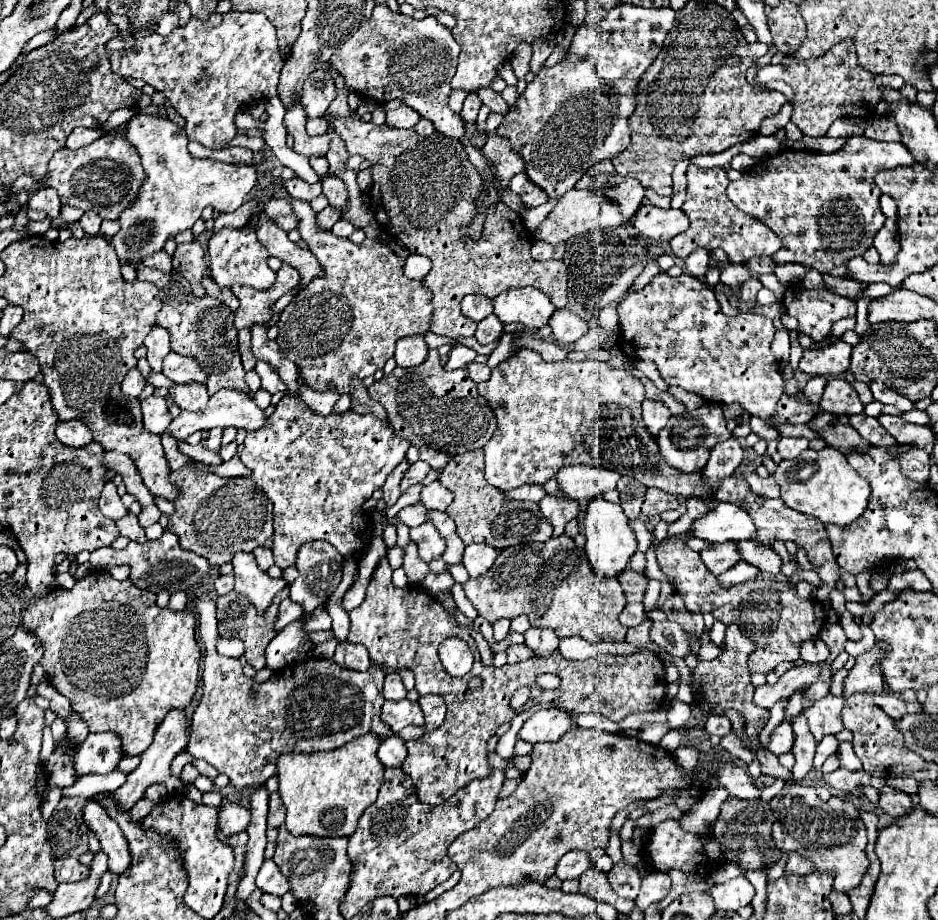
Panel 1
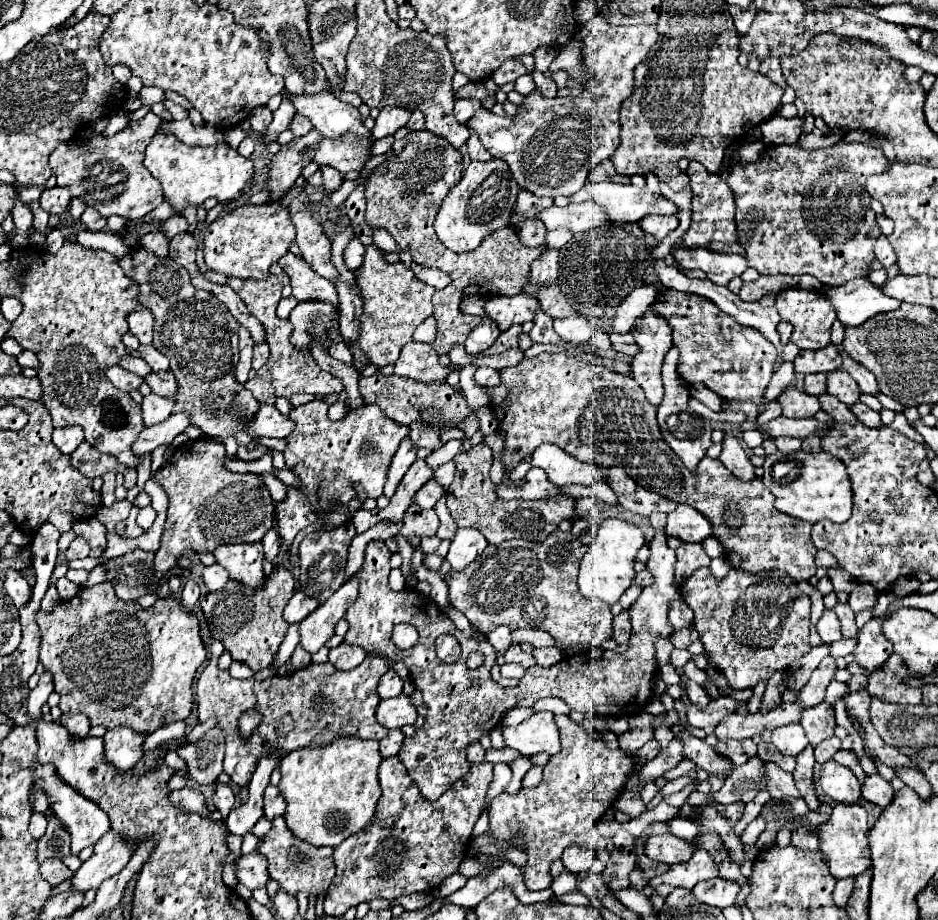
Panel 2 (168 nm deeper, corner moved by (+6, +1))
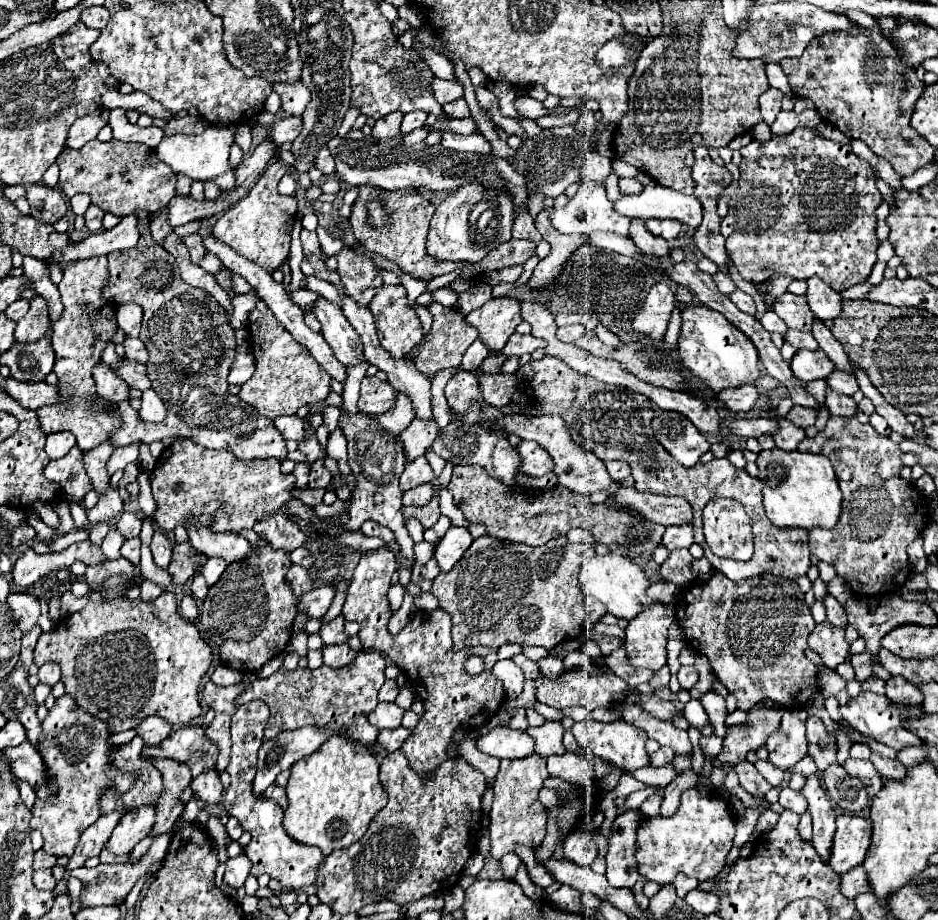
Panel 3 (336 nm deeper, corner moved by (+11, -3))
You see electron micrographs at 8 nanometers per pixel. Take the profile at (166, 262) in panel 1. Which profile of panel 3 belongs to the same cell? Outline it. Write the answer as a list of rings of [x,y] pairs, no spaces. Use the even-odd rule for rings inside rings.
[[[160,208],[160,212],[156,212],[152,224],[150,224],[150,230],[152,230],[152,238],[162,244],[162,240],[172,232],[172,226],[168,226],[168,216],[164,214],[164,208]]]

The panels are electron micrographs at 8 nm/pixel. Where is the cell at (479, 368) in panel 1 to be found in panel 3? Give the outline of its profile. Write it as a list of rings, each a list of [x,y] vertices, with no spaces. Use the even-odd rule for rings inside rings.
[[[480,374],[480,390],[484,394],[484,400],[496,408],[504,408],[510,404],[512,394],[520,386],[520,380],[516,374]]]

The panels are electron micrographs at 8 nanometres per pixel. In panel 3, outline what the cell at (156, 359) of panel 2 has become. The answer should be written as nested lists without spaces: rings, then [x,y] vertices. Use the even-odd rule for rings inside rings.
[[[124,338],[124,354],[126,354],[126,358],[132,358],[132,360],[138,360],[138,362],[146,362],[148,360],[148,350],[146,350],[146,346],[142,344],[142,340],[140,338]]]

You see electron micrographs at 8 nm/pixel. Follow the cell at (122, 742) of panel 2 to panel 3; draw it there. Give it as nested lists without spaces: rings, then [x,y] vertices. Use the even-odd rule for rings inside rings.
[[[148,716],[140,726],[138,734],[144,738],[146,746],[158,746],[172,732],[172,724],[164,722],[160,716]]]

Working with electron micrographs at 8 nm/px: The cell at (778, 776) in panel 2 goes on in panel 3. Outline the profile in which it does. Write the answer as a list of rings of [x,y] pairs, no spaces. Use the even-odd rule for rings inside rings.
[[[782,788],[778,802],[782,804],[782,808],[788,808],[788,810],[792,810],[796,814],[804,814],[806,812],[806,806],[808,806],[804,802],[804,796],[800,792],[792,790],[792,788]]]

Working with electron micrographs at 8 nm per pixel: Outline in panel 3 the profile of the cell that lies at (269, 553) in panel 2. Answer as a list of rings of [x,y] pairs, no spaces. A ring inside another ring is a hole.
[[[280,510],[280,514],[272,514],[272,518],[264,518],[264,522],[256,522],[254,530],[264,536],[276,550],[282,548],[292,552],[308,542],[296,520],[284,510]]]

